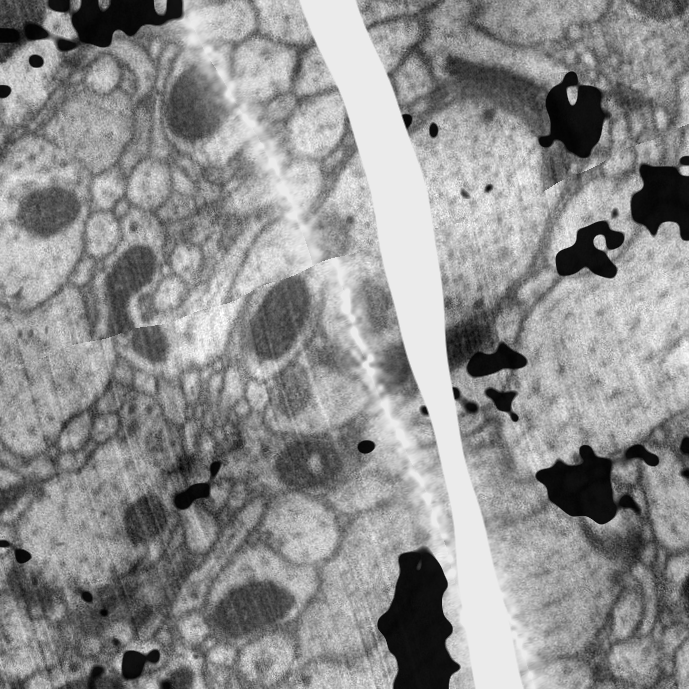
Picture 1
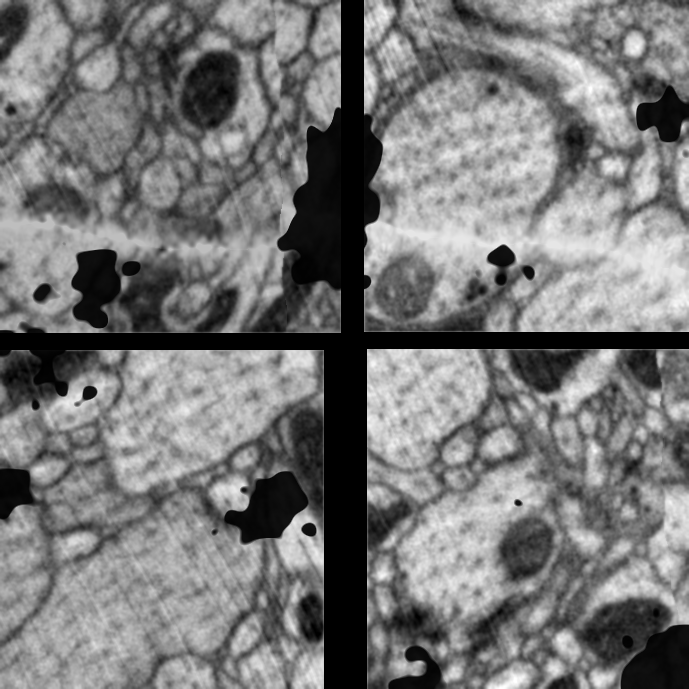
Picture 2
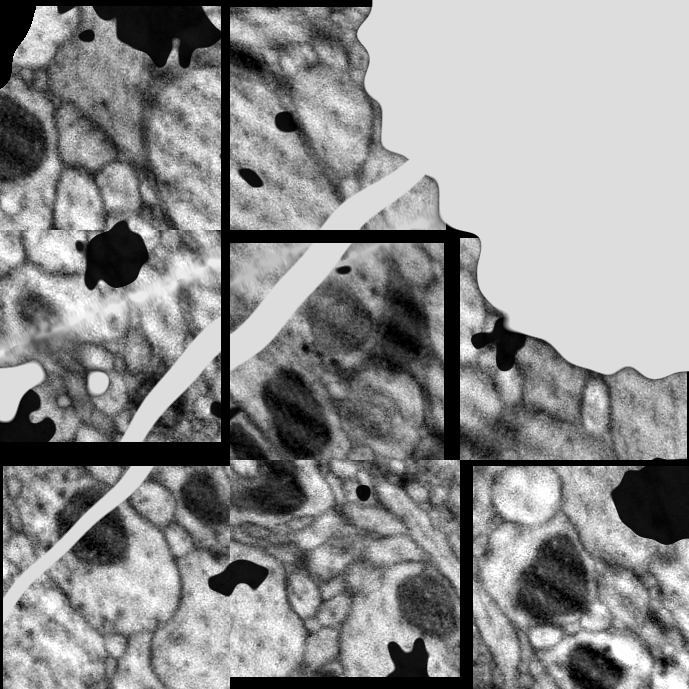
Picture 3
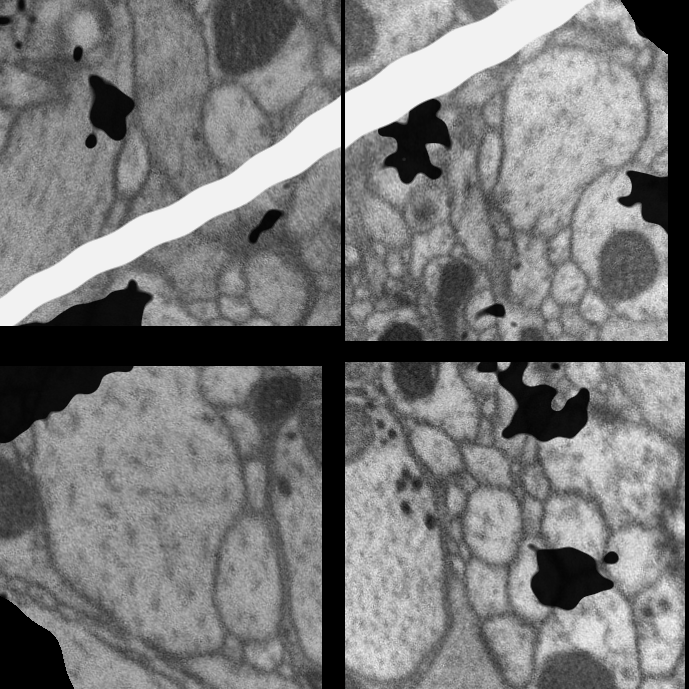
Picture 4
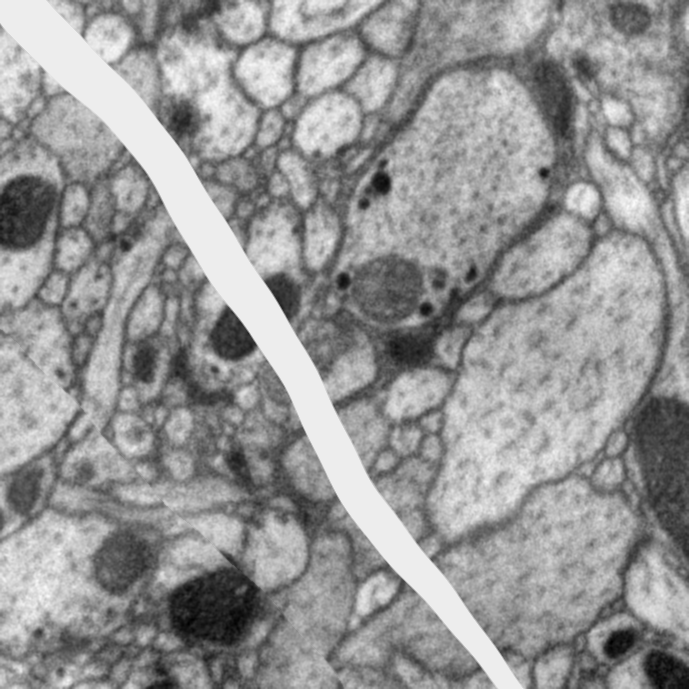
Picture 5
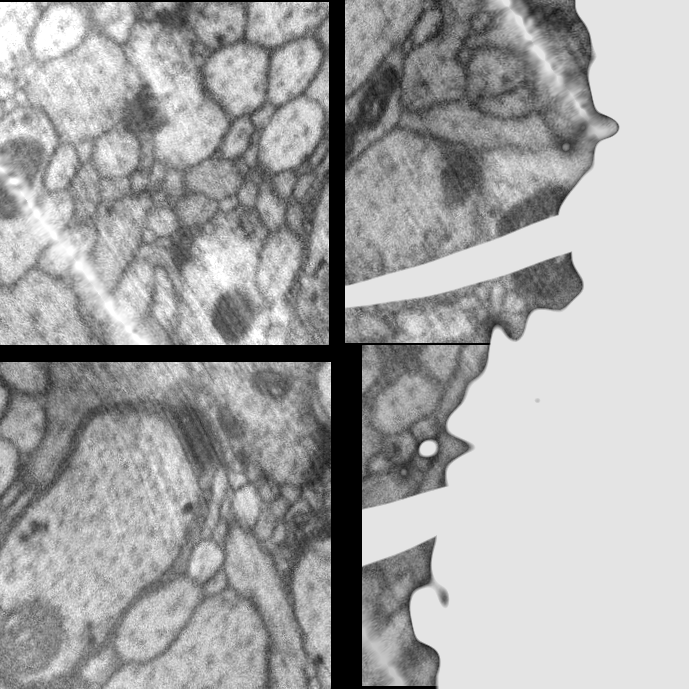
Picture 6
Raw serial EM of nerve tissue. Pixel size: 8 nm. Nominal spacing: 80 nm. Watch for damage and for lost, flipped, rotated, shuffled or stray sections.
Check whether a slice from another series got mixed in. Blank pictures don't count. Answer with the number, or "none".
none

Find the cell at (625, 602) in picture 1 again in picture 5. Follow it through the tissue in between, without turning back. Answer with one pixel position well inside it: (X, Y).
(548, 672)

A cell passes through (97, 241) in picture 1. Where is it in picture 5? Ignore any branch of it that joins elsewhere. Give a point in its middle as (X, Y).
(74, 247)

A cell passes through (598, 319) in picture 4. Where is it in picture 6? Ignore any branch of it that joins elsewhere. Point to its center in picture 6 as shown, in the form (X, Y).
(63, 166)

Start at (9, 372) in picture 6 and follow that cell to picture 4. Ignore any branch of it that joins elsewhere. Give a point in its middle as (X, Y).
(509, 639)

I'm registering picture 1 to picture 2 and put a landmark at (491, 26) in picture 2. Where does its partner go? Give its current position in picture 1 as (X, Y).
(491, 48)

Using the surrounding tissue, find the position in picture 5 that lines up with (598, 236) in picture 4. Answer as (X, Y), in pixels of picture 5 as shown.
(28, 256)

